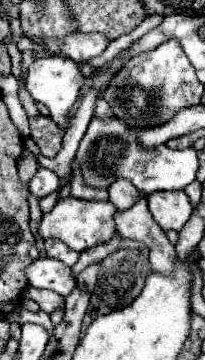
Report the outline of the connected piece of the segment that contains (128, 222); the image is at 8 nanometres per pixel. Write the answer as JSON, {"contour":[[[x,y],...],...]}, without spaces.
{"contour":[[[143,193],[133,209],[117,211],[115,221],[117,221],[117,231],[125,239],[135,239],[149,247],[149,261],[153,271],[161,271],[165,275],[171,273],[175,247],[169,243],[165,231],[151,217],[147,209],[147,197]]]}

